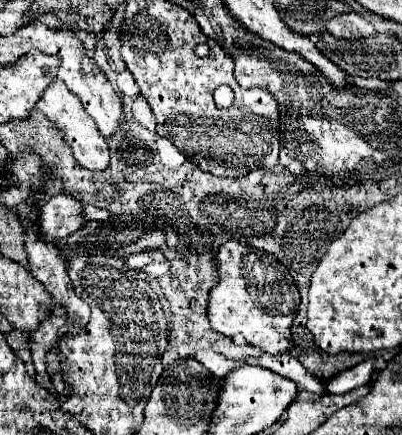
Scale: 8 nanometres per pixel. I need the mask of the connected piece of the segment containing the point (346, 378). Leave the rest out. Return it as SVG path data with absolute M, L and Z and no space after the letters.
M368 356L360 364L348 368L348 370L336 374L332 380L328 380L326 388L330 394L344 394L348 390L354 390L354 388L368 384L372 380L372 372L374 372L374 358Z

